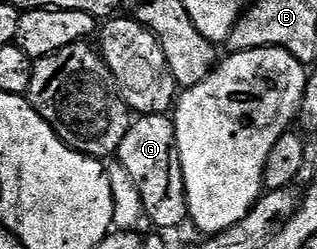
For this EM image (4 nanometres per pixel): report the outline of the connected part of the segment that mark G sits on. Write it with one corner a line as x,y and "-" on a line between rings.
145,114
129,126
118,151
118,161
130,172
141,193
143,213
157,231
169,232
189,221
182,164
176,147
176,124
168,114

